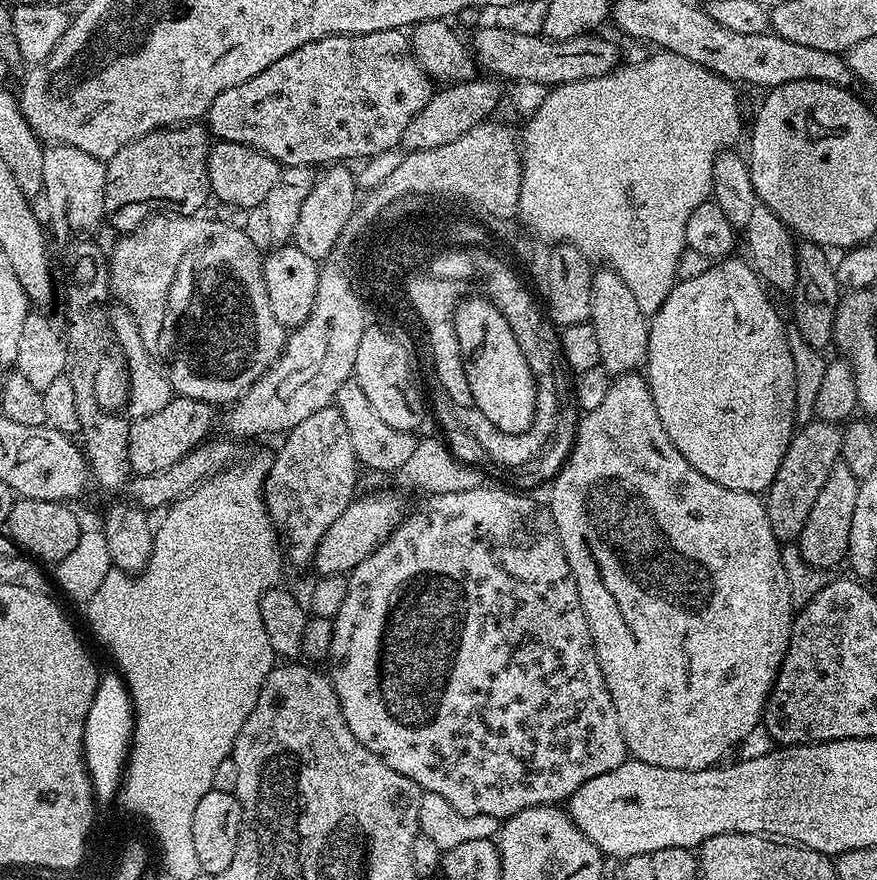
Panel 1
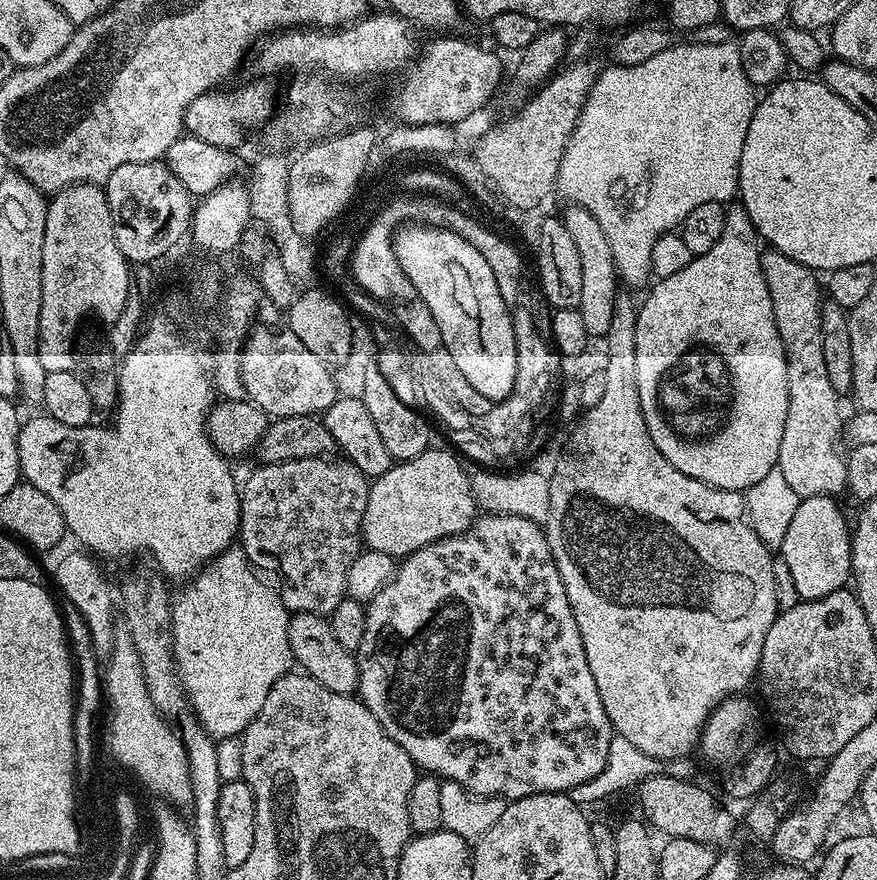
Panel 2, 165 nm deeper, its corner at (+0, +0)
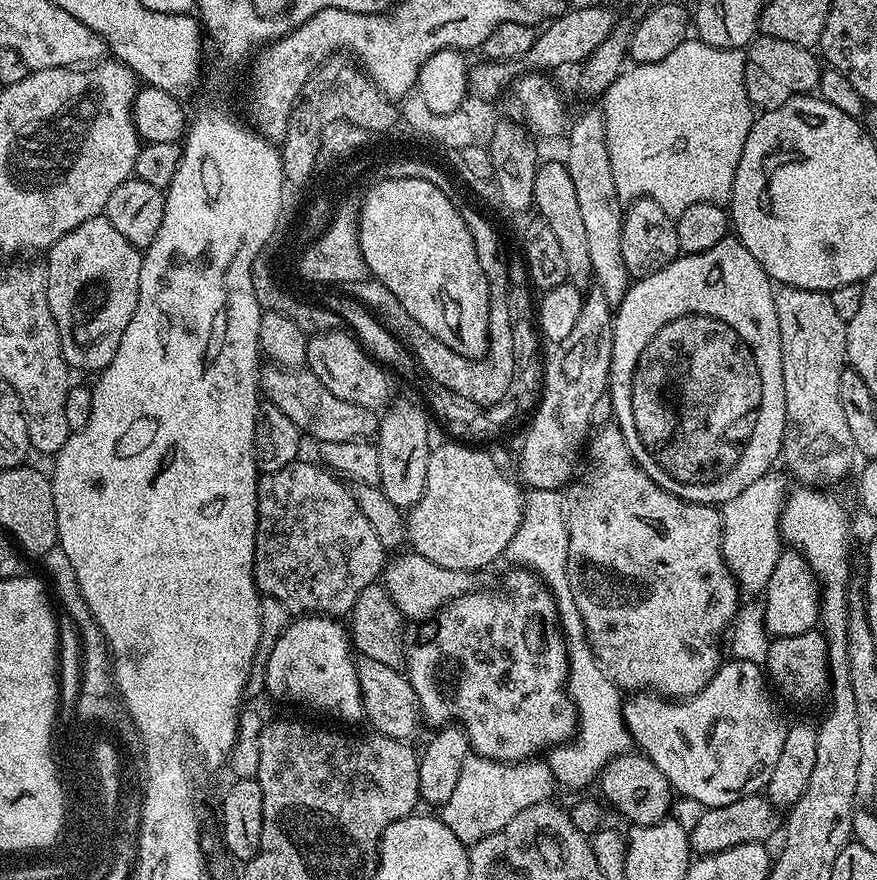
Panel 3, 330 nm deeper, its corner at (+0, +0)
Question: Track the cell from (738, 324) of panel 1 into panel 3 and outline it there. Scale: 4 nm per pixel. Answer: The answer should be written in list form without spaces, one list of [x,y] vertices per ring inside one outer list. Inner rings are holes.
[[[729,234],[725,236],[722,242],[718,242],[718,246],[710,246],[710,250],[706,250],[705,252],[681,254],[677,256],[675,260],[667,264],[662,270],[658,270],[649,276],[639,277],[635,282],[629,283],[628,292],[622,298],[622,302],[615,305],[612,322],[613,350],[612,357],[610,358],[606,395],[612,400],[614,424],[615,427],[619,428],[622,438],[630,450],[630,454],[636,459],[637,466],[640,467],[658,487],[683,500],[698,502],[699,504],[723,506],[730,498],[735,498],[737,494],[742,494],[742,490],[746,490],[746,486],[750,486],[750,482],[755,482],[757,478],[762,478],[770,471],[773,465],[775,465],[772,463],[774,463],[775,460],[777,463],[778,457],[781,455],[784,446],[784,427],[786,426],[786,394],[784,393],[784,379],[782,378],[782,346],[780,345],[778,314],[776,313],[776,294],[774,291],[774,282],[768,277],[766,270],[762,270],[758,258],[754,258],[754,254],[750,254],[750,250],[746,250],[746,246],[742,246],[742,242],[736,239],[735,235]]]

